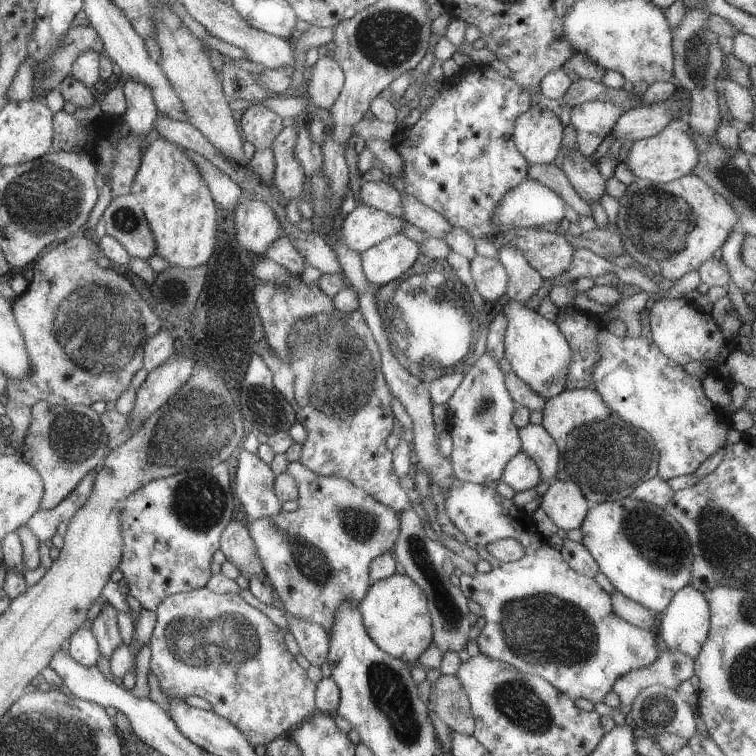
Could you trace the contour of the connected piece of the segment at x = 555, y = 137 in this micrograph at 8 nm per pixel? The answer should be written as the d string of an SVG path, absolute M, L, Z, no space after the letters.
M539 104L515 120L514 140L529 164L549 165L559 155L565 127L560 118Z

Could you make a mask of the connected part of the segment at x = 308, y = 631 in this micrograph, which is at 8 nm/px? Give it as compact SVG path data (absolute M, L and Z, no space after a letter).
M294 617L294 638L299 644L299 652L310 664L321 667L327 662L329 636L323 626Z

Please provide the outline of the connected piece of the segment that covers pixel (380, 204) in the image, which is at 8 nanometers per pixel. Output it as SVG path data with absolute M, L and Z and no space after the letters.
M387 179L380 182L364 181L358 200L360 205L370 205L403 218L400 191L396 190Z

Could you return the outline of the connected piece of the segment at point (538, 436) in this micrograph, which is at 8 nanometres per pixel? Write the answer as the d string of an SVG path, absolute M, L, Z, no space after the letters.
M528 423L519 430L521 447L537 465L542 481L554 483L559 469L560 451L556 441L542 426Z

